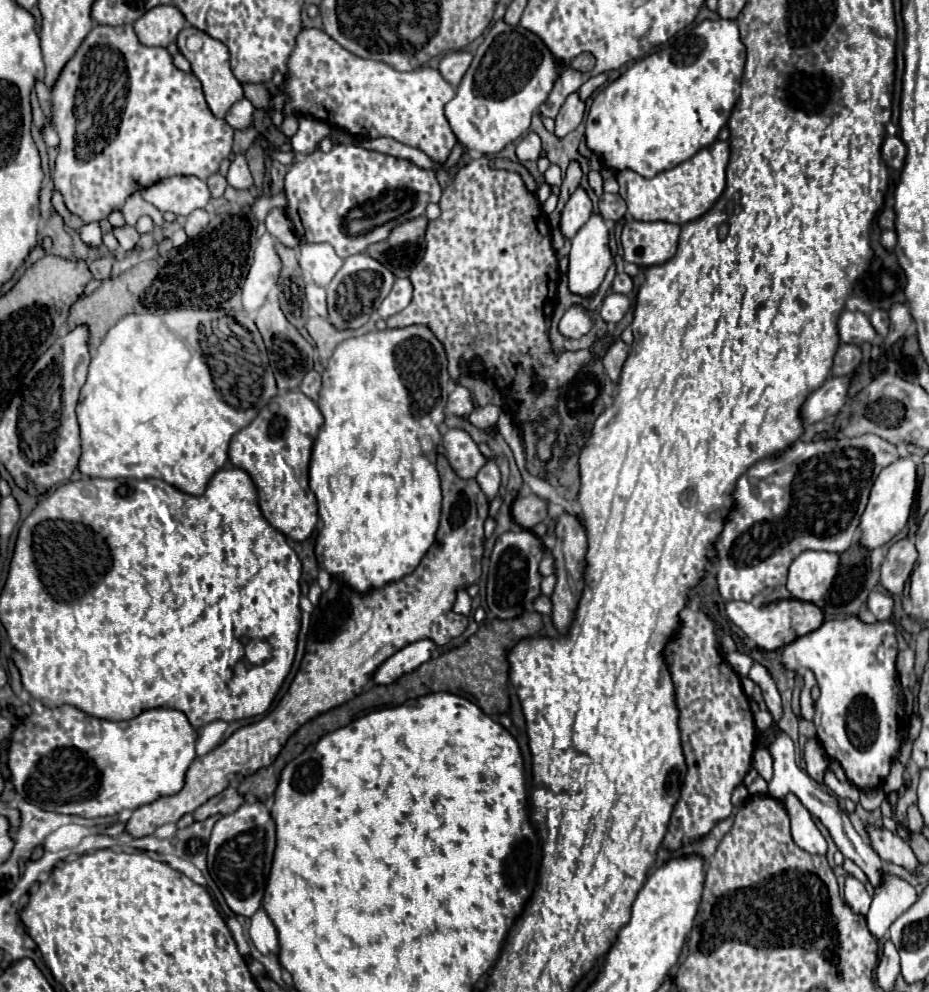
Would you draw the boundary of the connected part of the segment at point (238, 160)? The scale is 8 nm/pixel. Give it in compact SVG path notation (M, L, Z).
M237 154L235 160L231 162L231 168L227 172L227 182L237 190L251 190L253 188L253 178L249 174L245 154Z

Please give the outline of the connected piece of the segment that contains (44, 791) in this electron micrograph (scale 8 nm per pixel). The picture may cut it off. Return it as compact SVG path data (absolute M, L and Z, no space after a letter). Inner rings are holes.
M75 706L47 708L43 714L31 714L19 722L9 748L9 770L17 794L51 812L77 814L83 818L115 816L123 808L135 810L163 796L173 796L185 786L185 772L193 762L197 730L181 710L155 708L133 720L111 722L91 718Z

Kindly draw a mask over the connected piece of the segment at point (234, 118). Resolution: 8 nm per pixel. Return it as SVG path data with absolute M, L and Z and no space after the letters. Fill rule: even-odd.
M248 99L233 104L225 116L225 120L229 122L229 126L237 128L237 130L247 130L253 126L253 112L255 107L249 103Z

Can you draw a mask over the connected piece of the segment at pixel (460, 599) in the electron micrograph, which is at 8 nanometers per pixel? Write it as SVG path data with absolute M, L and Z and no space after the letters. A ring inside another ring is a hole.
M461 588L461 590L457 590L457 600L455 600L455 606L453 606L453 610L457 612L457 614L463 614L463 616L469 617L471 614L471 596L467 594L467 590L465 588Z

